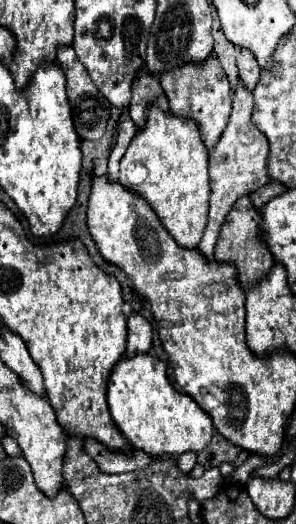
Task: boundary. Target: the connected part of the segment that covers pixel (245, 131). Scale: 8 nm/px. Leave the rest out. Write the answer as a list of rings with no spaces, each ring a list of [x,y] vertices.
[[[238,82],[238,86],[232,92],[232,112],[226,130],[222,132],[220,140],[216,142],[216,148],[208,152],[210,162],[210,184],[212,184],[212,196],[210,196],[210,212],[208,212],[208,226],[204,230],[204,236],[200,240],[200,252],[204,256],[212,258],[214,256],[214,244],[218,238],[218,230],[234,206],[234,202],[250,192],[256,192],[256,188],[262,188],[268,184],[268,174],[266,174],[266,158],[268,158],[268,140],[262,136],[260,130],[250,120],[252,112],[252,96],[244,88],[244,82]]]

